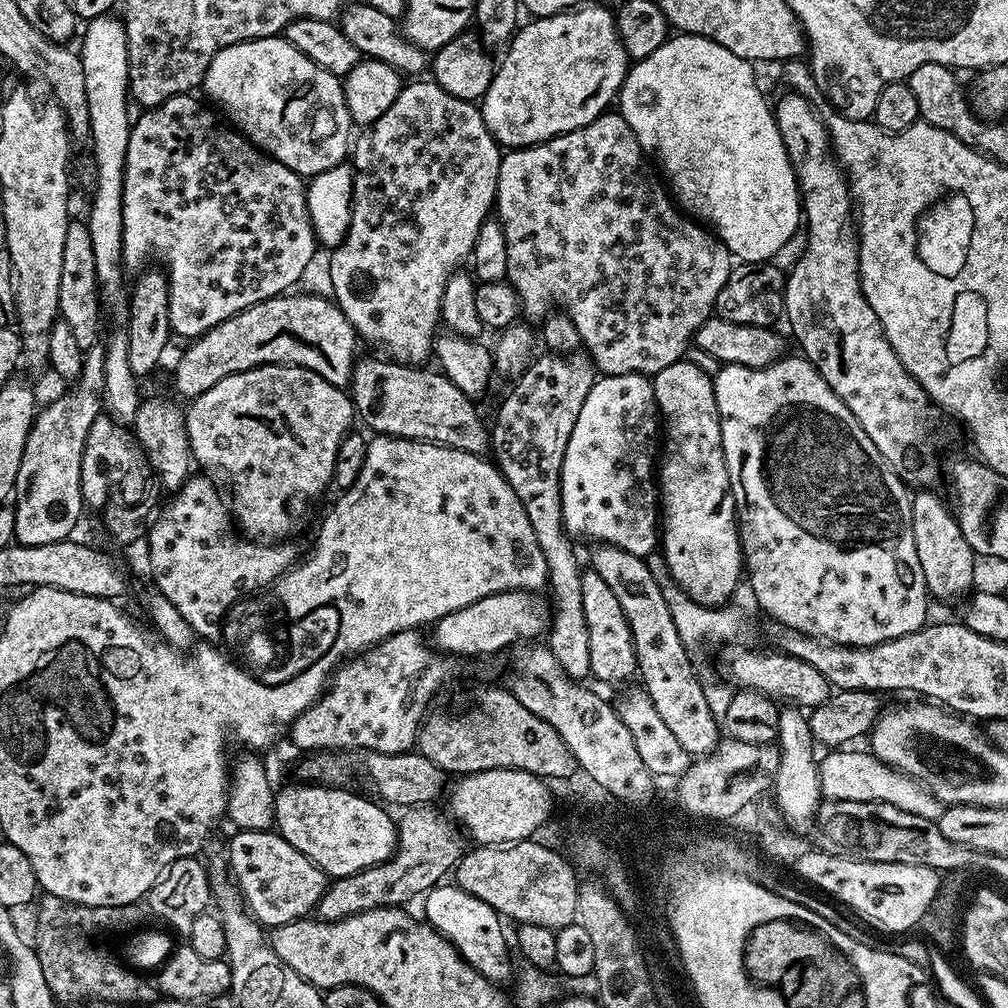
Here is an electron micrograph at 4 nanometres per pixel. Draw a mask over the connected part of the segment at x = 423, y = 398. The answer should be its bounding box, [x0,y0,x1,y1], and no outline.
[352,357,491,457]

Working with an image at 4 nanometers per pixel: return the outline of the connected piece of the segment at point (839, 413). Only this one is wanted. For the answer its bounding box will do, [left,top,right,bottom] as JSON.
[712,354,930,648]

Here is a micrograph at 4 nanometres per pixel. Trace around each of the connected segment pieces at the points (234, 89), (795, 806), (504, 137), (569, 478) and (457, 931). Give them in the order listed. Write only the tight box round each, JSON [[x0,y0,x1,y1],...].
[[202,36,354,178],[774,706,822,829],[478,4,630,149],[560,374,662,557],[422,882,514,982]]

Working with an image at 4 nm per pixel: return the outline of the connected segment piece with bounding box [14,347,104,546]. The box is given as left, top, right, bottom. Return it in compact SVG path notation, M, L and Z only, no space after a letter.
M99 347L87 349L80 379L69 388L72 389L65 396L50 401L37 411L32 421L32 432L26 438L14 489L15 543L46 546L50 542L67 540L75 533L72 531L80 515L86 512L80 479L87 431L91 423L102 415L104 353Z

